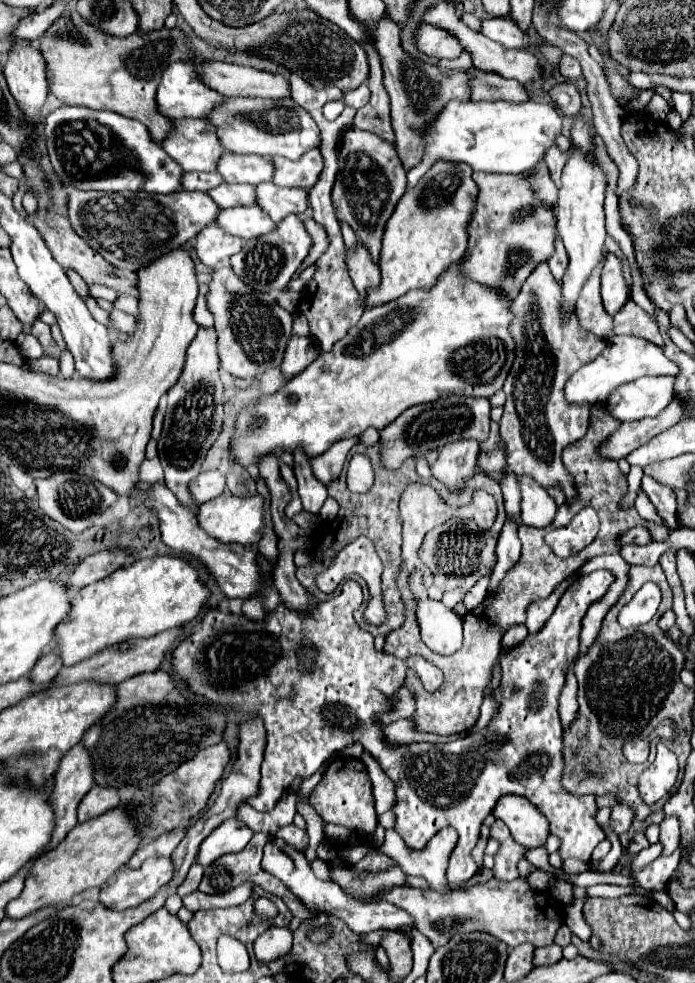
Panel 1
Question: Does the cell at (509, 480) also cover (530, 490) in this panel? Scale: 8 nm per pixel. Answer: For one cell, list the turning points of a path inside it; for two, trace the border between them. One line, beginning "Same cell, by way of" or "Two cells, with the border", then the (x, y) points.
Two cells, with the border (517, 475), (518, 485), (522, 496), (522, 500), (520, 501), (520, 523)

